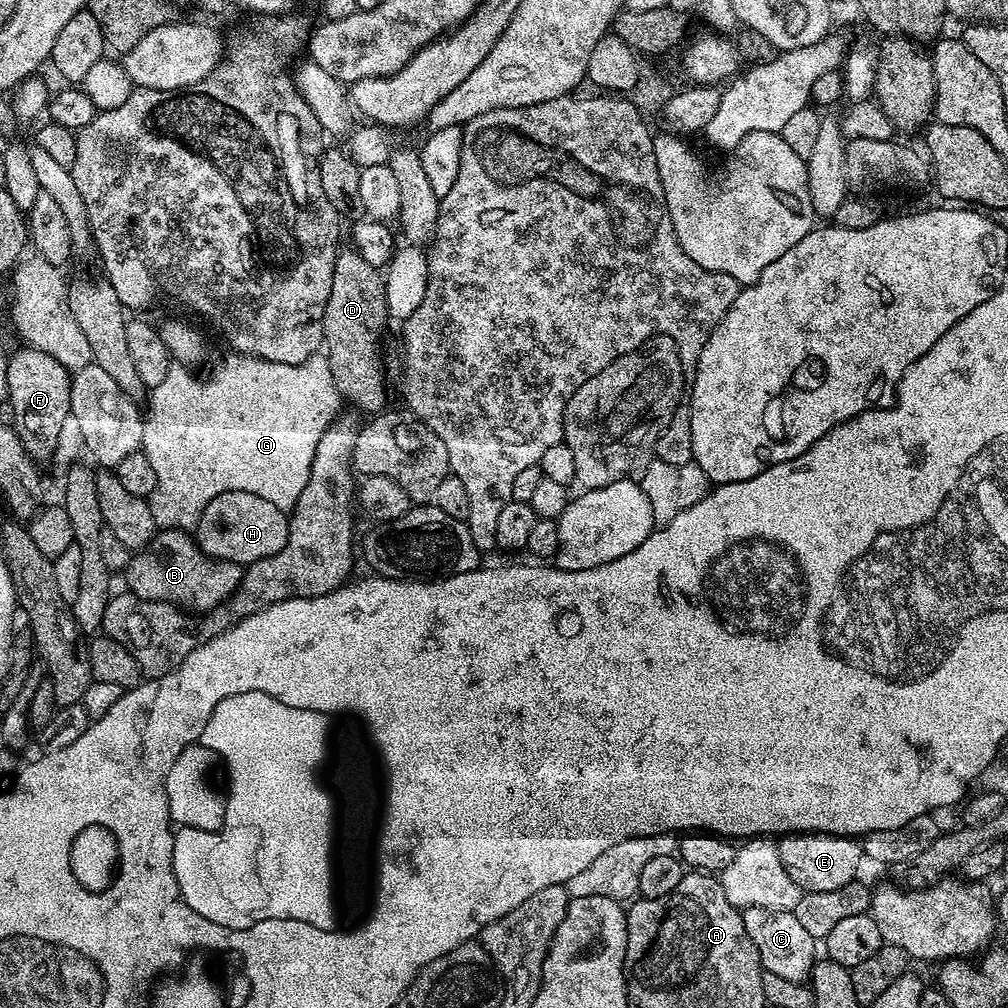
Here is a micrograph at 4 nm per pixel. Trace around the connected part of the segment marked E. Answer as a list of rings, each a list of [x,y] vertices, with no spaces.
[[[825,832],[785,834],[779,837],[776,849],[782,858],[782,866],[786,866],[786,874],[790,874],[790,878],[794,878],[804,892],[838,890],[838,886],[846,886],[851,880],[857,879],[856,871],[862,863],[861,845],[855,839],[828,836]]]

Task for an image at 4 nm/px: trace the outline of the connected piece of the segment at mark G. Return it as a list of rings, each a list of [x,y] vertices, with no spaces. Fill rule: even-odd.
[[[317,354],[297,364],[241,355],[232,359],[236,360],[218,365],[209,380],[195,376],[188,366],[169,367],[166,378],[150,389],[142,451],[157,478],[156,489],[150,495],[157,529],[195,529],[210,501],[230,490],[258,494],[258,498],[266,498],[266,502],[274,502],[283,512],[291,513],[310,476],[318,438],[341,415],[342,397],[330,374],[327,356]]]

